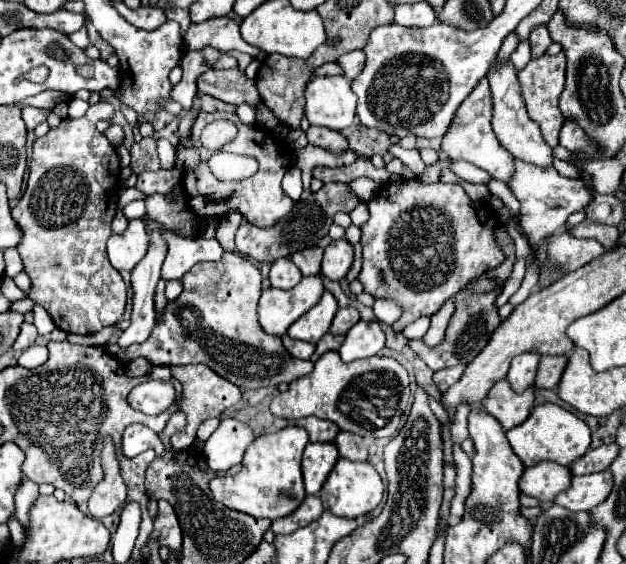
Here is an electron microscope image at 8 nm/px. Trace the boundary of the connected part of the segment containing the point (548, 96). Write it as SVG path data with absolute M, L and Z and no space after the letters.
M558 53L556 57L550 55L542 55L538 59L532 59L520 73L518 73L518 81L520 81L520 89L522 89L522 97L528 109L528 115L532 121L538 123L544 141L550 147L558 145L558 129L562 127L562 113L558 109L558 97L564 89L564 69L566 69L566 61L564 61L564 53Z

